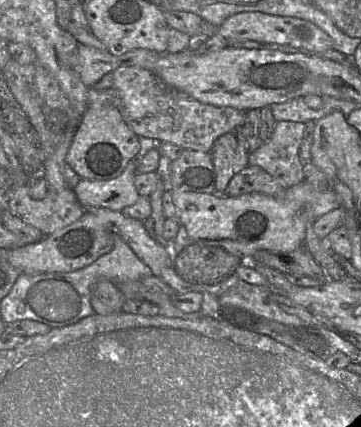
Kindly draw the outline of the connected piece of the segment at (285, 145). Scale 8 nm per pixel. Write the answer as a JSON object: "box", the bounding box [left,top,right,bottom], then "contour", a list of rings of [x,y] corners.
{"box":[249,122,305,188],"contour":[[[277,122],[271,139],[249,153],[249,165],[264,169],[285,188],[304,181],[299,153],[305,129],[305,123]]]}

